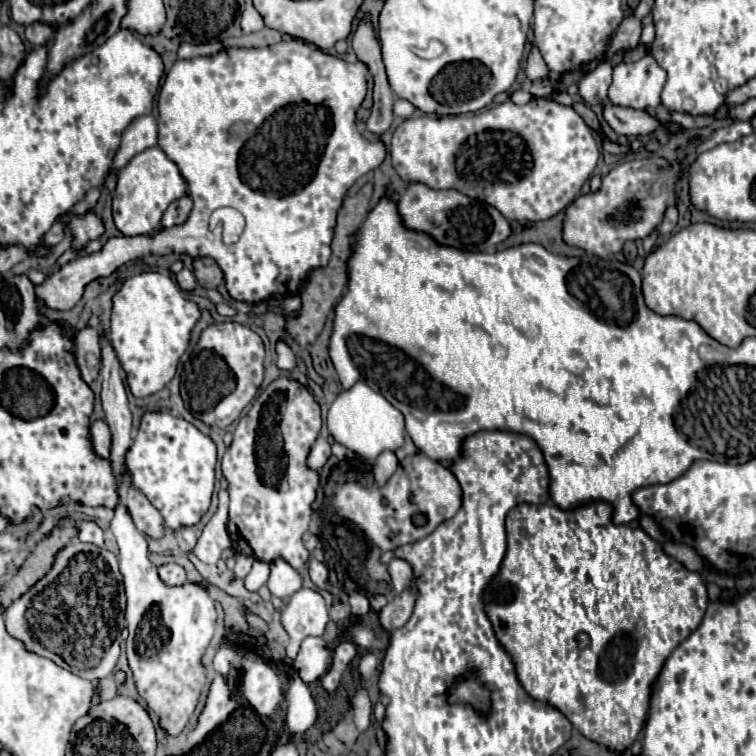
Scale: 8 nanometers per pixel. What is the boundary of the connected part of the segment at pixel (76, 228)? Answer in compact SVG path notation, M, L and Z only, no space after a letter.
M81 215L73 217L67 229L75 235L75 245L81 247L89 239L97 239L103 233L103 223L97 219L97 215Z

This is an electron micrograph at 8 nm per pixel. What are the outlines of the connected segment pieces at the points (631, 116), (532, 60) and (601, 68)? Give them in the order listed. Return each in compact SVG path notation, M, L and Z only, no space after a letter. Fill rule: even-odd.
M607 103L603 107L603 117L611 125L611 129L619 135L647 135L661 127L659 119L653 119L645 111L629 109L629 107L619 107L613 103Z
M533 45L531 51L529 51L529 57L527 57L527 65L525 65L525 73L529 77L529 81L533 79L541 79L541 77L547 77L549 75L549 69L539 53L539 49Z
M605 55L597 57L597 67L583 77L583 81L579 83L579 95L591 103L591 105L599 105L603 103L603 99L607 97L607 89L611 83L611 63L607 61Z

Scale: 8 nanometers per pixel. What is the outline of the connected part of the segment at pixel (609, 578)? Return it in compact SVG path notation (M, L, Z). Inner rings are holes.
M593 501L593 503L573 507L573 509L561 509L553 503L549 503L549 505L521 503L509 511L505 527L507 527L507 555L501 563L499 575L491 581L491 585L485 593L485 611L493 623L499 643L505 647L505 651L515 661L517 677L519 677L523 689L533 699L557 707L583 737L607 747L613 753L623 753L627 747L631 747L631 743L637 739L637 735L643 729L647 709L649 709L651 683L657 679L663 661L673 653L673 649L681 641L685 641L699 627L699 623L705 615L707 587L705 587L701 575L685 569L677 559L669 557L663 551L663 547L657 541L653 541L643 529L629 527L629 525L615 525L613 509L605 501ZM579 633L585 633L589 637L587 647L579 647L579 643L577 643Z

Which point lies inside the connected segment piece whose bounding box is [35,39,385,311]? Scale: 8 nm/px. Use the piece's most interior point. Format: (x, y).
(271, 132)

